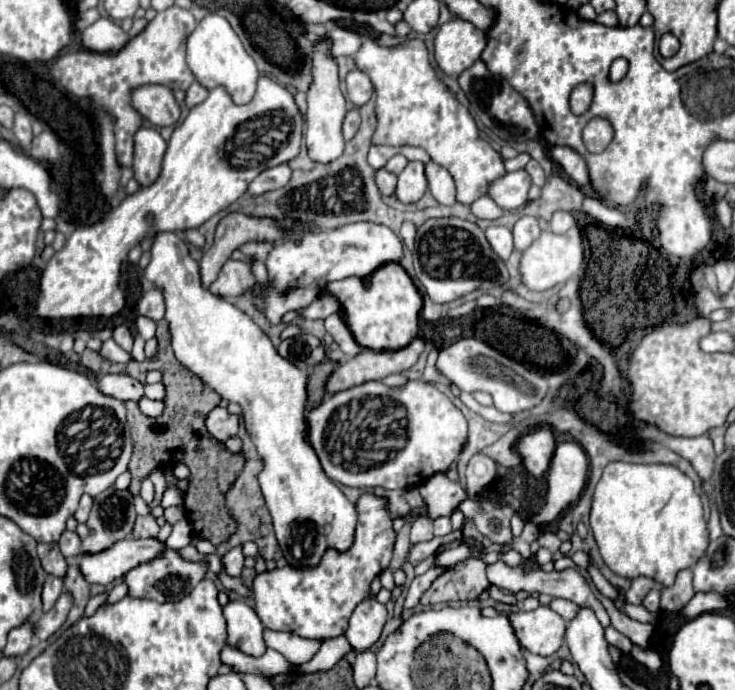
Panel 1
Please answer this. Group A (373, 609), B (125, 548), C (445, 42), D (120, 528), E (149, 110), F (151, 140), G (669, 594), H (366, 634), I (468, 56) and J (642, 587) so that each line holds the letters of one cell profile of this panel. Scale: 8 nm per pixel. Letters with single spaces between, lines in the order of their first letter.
A H
B
C I
D
E
F
G
J

